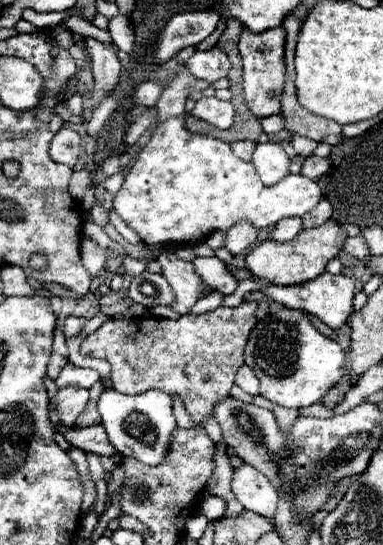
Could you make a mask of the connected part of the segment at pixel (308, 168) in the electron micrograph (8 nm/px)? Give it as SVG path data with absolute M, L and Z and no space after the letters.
M307 157L305 163L303 163L303 169L301 169L301 175L303 177L309 177L309 179L317 179L323 173L327 173L327 169L329 169L329 159Z

